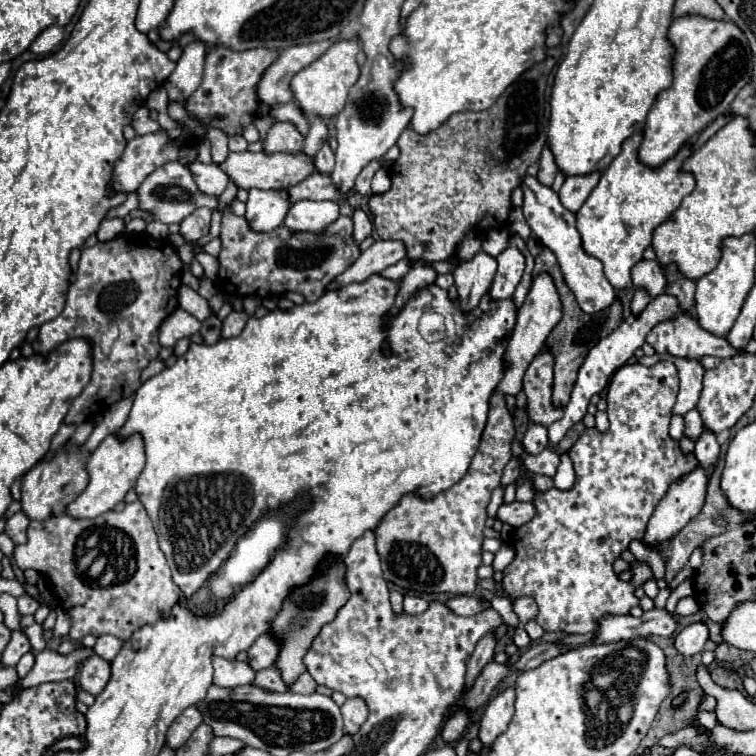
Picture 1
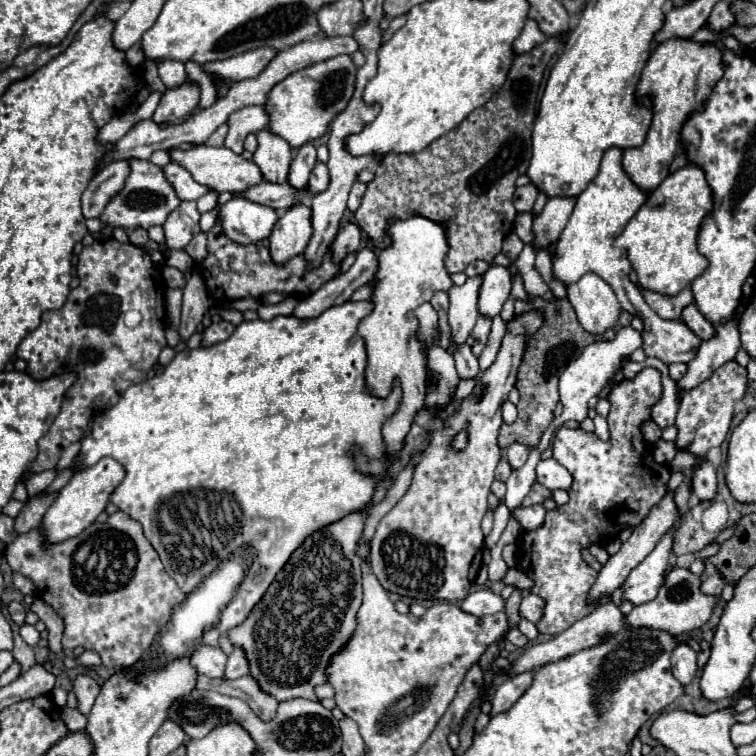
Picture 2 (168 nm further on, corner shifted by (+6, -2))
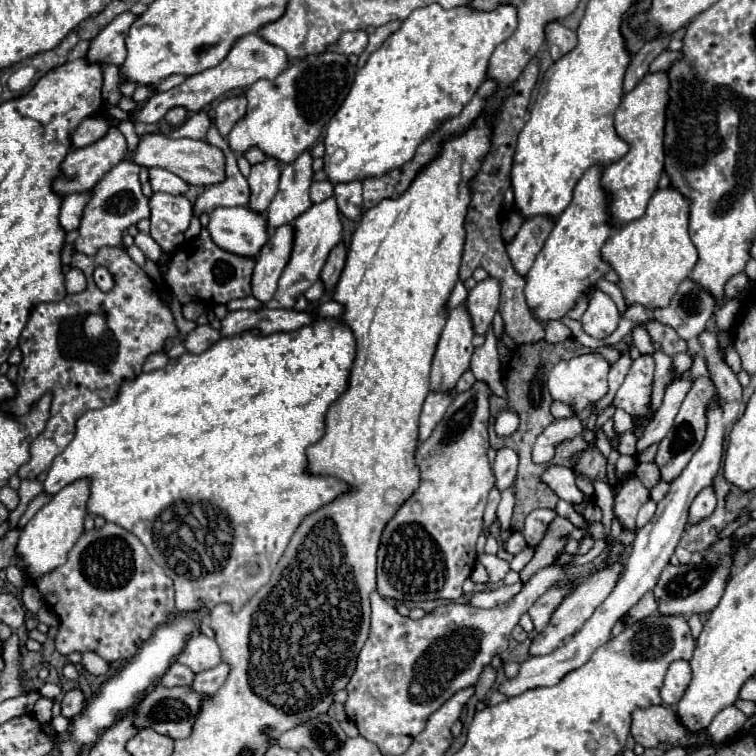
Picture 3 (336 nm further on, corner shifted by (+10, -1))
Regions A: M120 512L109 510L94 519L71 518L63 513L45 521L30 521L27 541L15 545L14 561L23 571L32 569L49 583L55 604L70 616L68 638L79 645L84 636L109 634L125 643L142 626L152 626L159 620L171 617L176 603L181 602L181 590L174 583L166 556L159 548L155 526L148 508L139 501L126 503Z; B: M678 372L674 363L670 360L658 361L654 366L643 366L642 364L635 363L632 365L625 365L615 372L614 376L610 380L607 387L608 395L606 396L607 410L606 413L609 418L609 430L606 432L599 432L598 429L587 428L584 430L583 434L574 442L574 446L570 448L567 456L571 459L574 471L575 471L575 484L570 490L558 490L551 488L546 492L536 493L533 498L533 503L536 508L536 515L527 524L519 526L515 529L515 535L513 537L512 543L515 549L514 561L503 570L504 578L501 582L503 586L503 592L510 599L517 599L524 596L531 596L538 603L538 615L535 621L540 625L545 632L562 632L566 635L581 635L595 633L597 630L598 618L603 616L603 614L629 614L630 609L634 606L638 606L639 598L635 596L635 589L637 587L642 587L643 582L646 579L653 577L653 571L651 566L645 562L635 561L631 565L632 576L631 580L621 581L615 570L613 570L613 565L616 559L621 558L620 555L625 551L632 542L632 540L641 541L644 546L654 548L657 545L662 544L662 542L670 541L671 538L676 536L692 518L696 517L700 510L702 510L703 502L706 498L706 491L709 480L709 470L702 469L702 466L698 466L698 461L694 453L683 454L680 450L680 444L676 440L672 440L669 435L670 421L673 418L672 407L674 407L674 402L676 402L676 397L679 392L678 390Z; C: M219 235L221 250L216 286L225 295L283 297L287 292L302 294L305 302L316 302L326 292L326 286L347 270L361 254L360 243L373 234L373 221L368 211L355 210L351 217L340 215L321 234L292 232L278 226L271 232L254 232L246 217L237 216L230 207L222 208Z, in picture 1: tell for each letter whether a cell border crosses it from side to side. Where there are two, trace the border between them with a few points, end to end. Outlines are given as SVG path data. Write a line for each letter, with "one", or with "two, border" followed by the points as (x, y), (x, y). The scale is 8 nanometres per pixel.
A: one
B: two, border (698, 466), (679, 477), (669, 486), (653, 508), (641, 540)
C: two, border (351, 217), (351, 237), (359, 244)

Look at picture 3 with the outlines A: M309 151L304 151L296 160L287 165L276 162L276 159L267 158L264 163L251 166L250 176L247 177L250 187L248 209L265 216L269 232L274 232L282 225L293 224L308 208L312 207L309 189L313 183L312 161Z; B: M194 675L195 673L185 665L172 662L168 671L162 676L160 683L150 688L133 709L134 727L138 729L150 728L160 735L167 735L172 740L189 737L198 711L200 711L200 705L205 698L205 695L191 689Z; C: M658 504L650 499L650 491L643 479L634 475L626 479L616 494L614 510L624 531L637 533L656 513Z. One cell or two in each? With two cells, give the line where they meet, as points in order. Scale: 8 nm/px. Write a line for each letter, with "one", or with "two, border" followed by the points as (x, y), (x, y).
A: two, border (282, 165), (280, 167), (277, 190), (269, 202), (264, 215)
B: two, border (160, 683), (168, 687), (177, 685), (190, 686)
C: two, border (649, 498), (635, 514), (635, 526), (637, 528)

